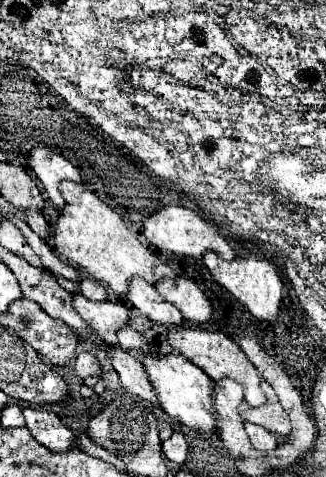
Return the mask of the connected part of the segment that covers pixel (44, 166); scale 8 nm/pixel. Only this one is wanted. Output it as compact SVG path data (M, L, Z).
M36 148L28 152L28 164L34 170L34 174L38 176L38 180L42 182L50 202L56 208L64 206L64 198L60 196L58 184L62 180L72 180L72 182L82 182L80 178L80 170L74 168L62 154L56 154L48 148Z

